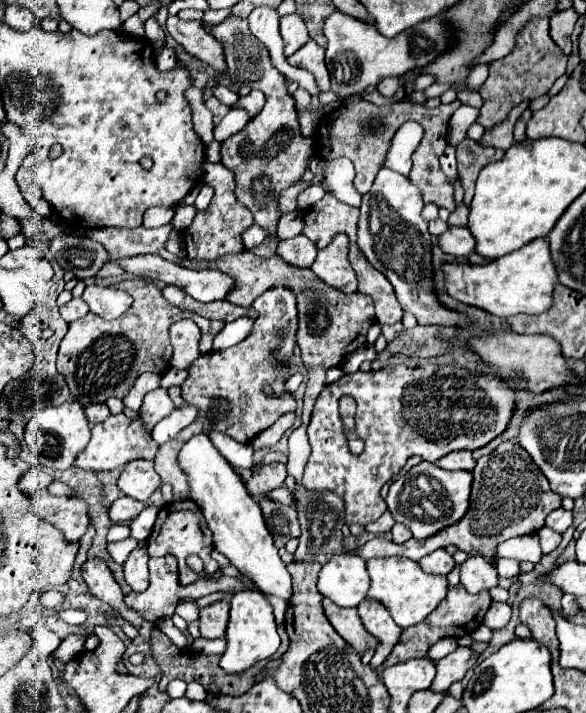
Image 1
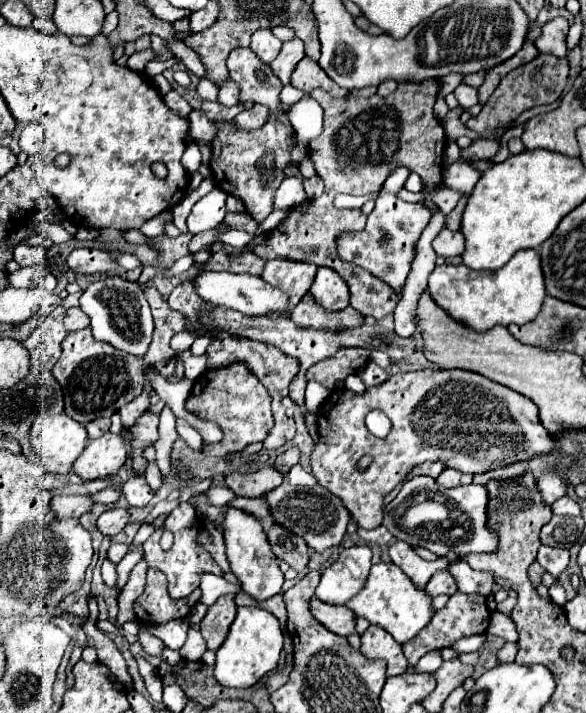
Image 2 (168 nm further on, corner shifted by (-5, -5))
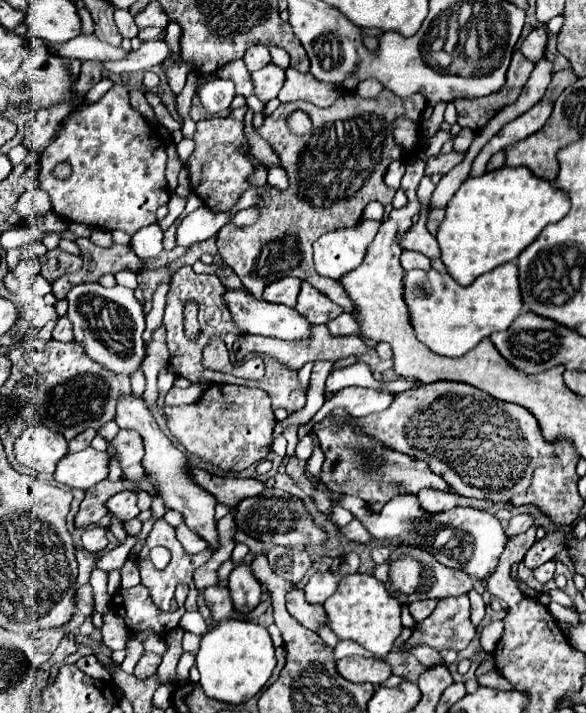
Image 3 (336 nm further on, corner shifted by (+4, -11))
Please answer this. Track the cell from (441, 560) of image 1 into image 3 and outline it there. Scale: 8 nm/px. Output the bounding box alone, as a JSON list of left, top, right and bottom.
[409,598,437,622]

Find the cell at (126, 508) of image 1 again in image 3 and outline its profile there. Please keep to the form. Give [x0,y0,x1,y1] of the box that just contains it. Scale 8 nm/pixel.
[83,526,109,552]

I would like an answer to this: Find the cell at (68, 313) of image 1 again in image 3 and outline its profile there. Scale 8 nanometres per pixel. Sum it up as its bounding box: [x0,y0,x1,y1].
[53,316,73,342]

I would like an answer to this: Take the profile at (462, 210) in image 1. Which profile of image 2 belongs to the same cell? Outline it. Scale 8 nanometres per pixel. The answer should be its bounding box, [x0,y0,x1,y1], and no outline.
[446,196,466,232]

